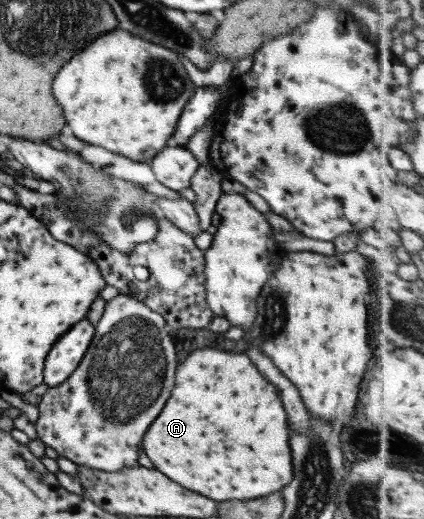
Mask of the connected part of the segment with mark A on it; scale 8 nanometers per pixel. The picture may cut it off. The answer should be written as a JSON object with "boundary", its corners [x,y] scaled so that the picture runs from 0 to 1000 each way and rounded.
{"boundary":[[[469,672],[417,703],[413,746],[380,796],[337,838],[337,869],[356,896],[432,942],[450,942],[502,965],[606,961],[658,946],[686,927],[686,884],[677,861],[677,815],[658,761],[639,738],[592,703],[583,684]]]}

